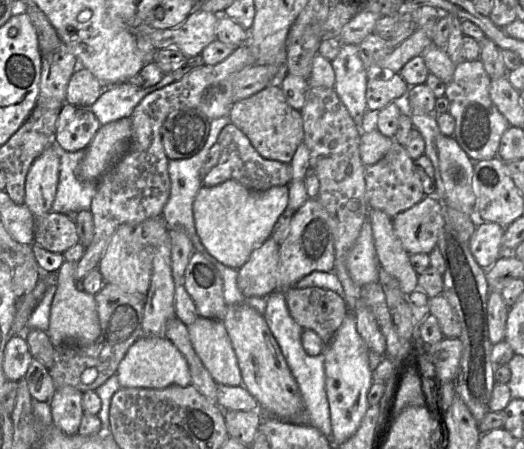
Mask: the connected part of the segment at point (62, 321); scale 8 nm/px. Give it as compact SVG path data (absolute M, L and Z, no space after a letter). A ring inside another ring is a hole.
M64 261L54 276L56 293L51 304L50 324L47 334L54 347L61 345L89 346L101 333L95 296L80 288L80 281L75 278L76 264Z

